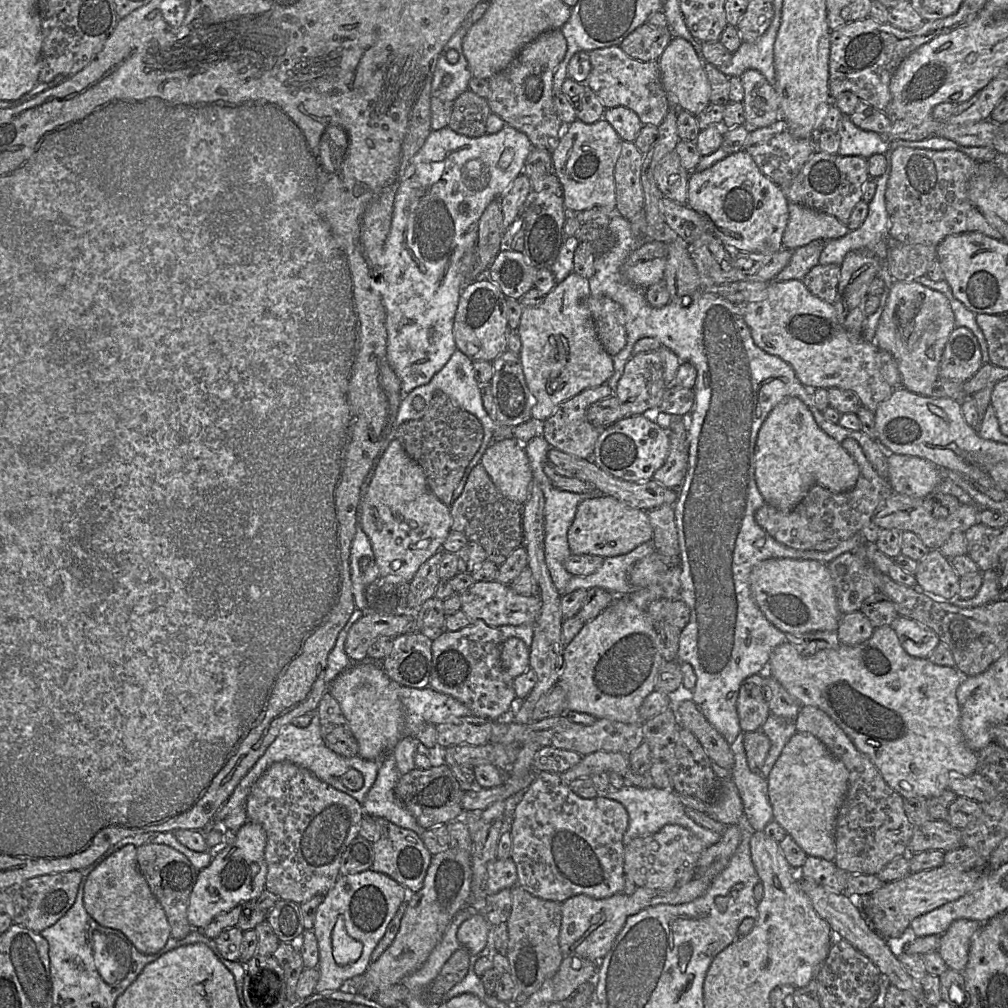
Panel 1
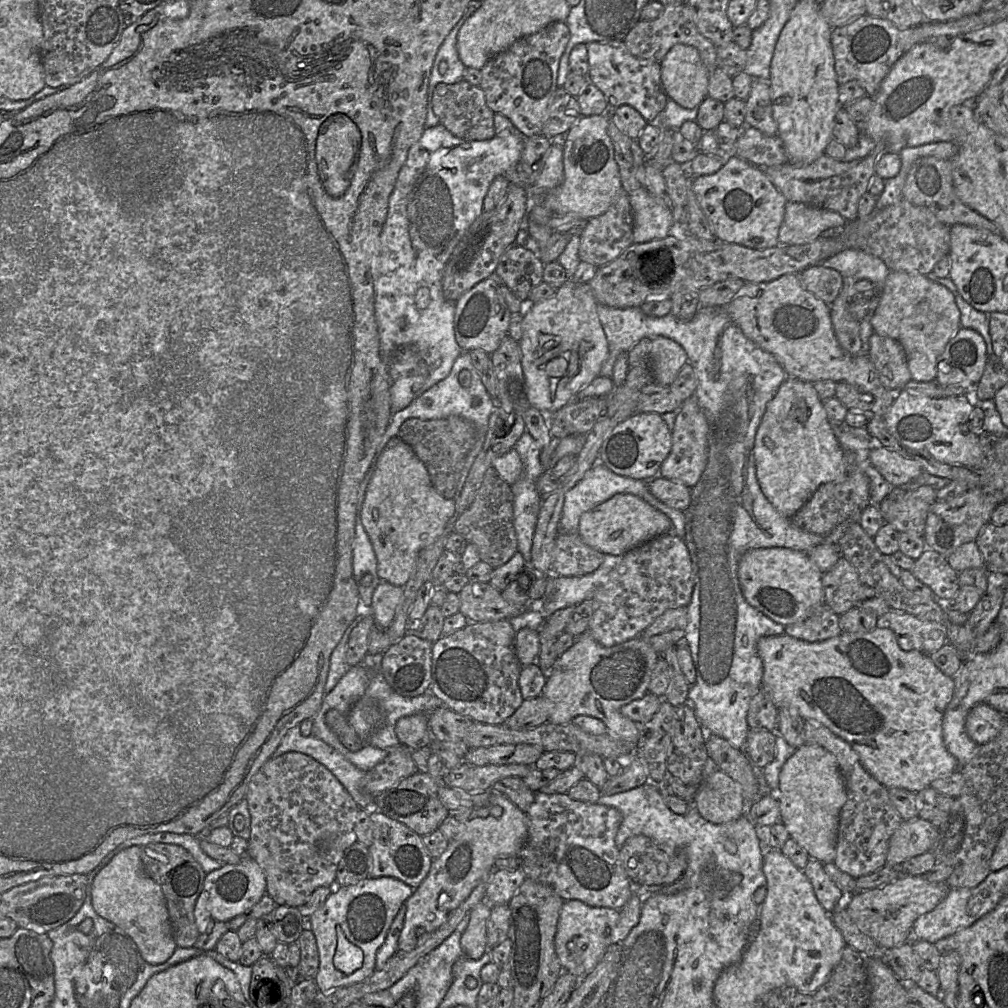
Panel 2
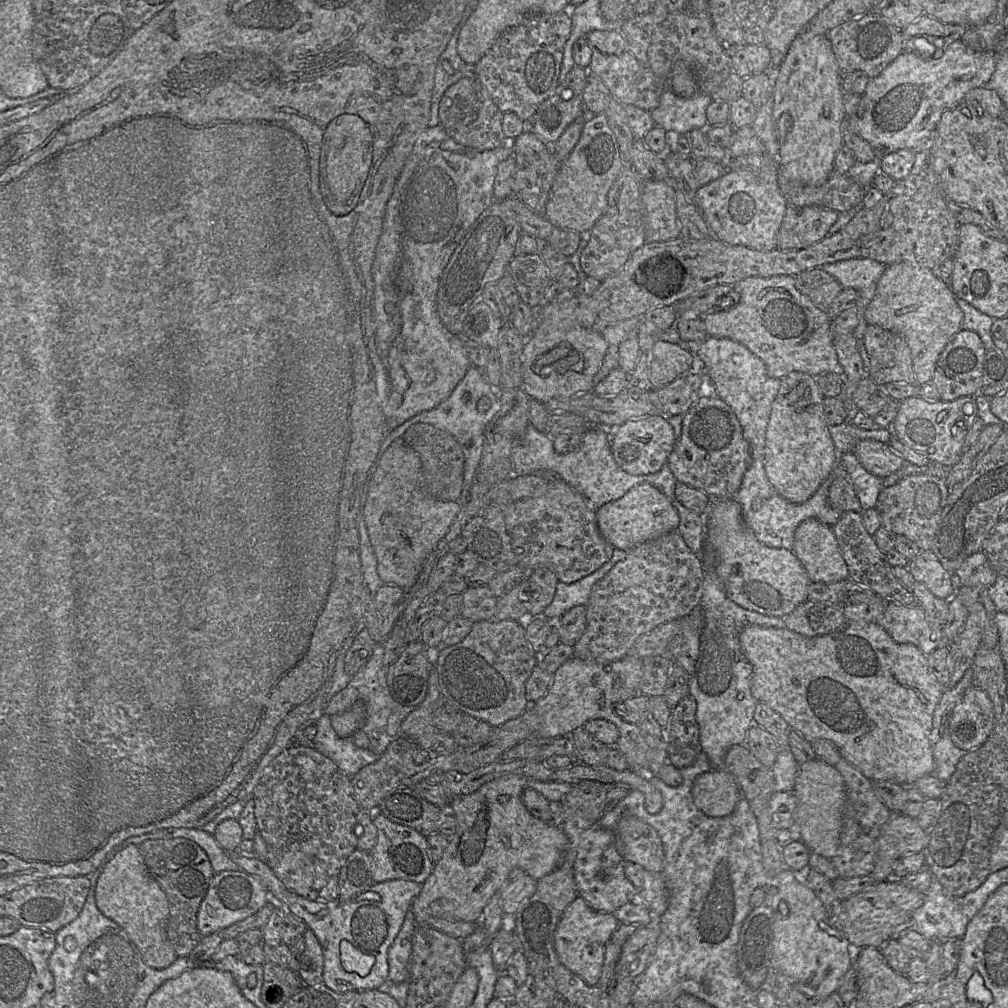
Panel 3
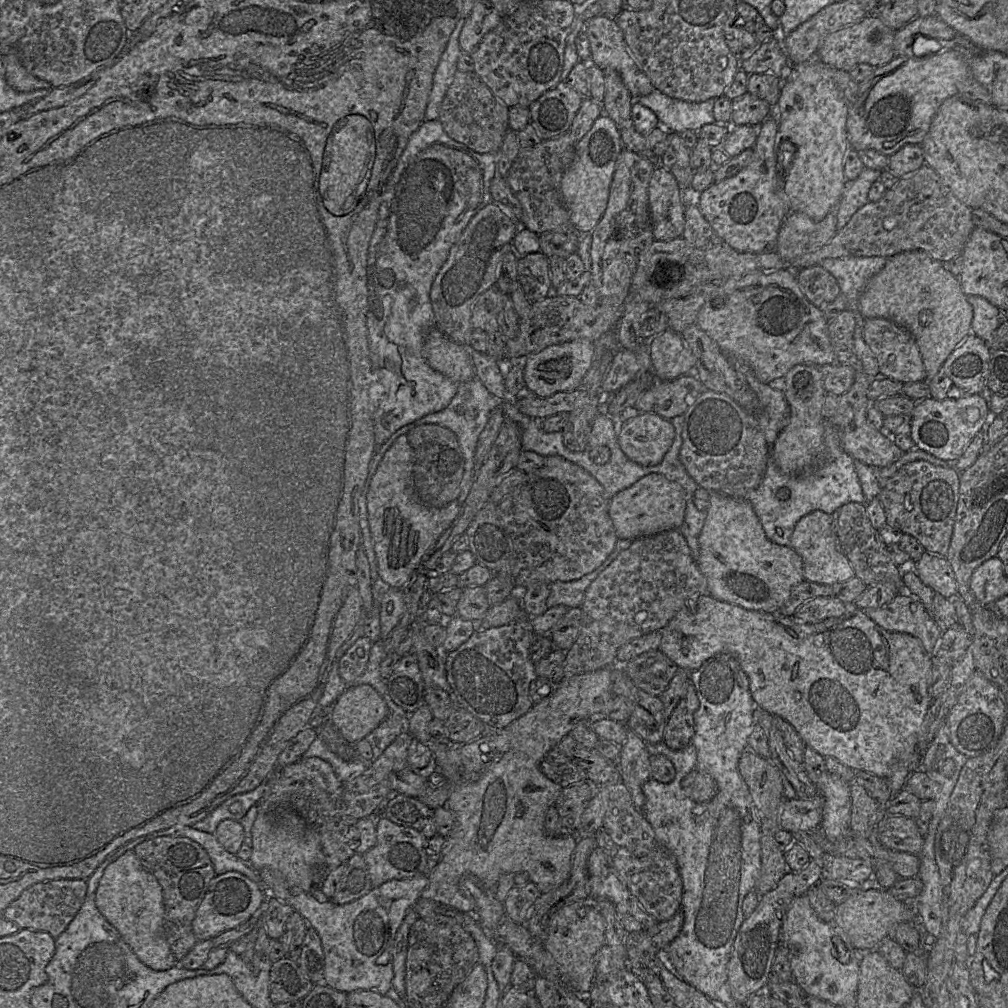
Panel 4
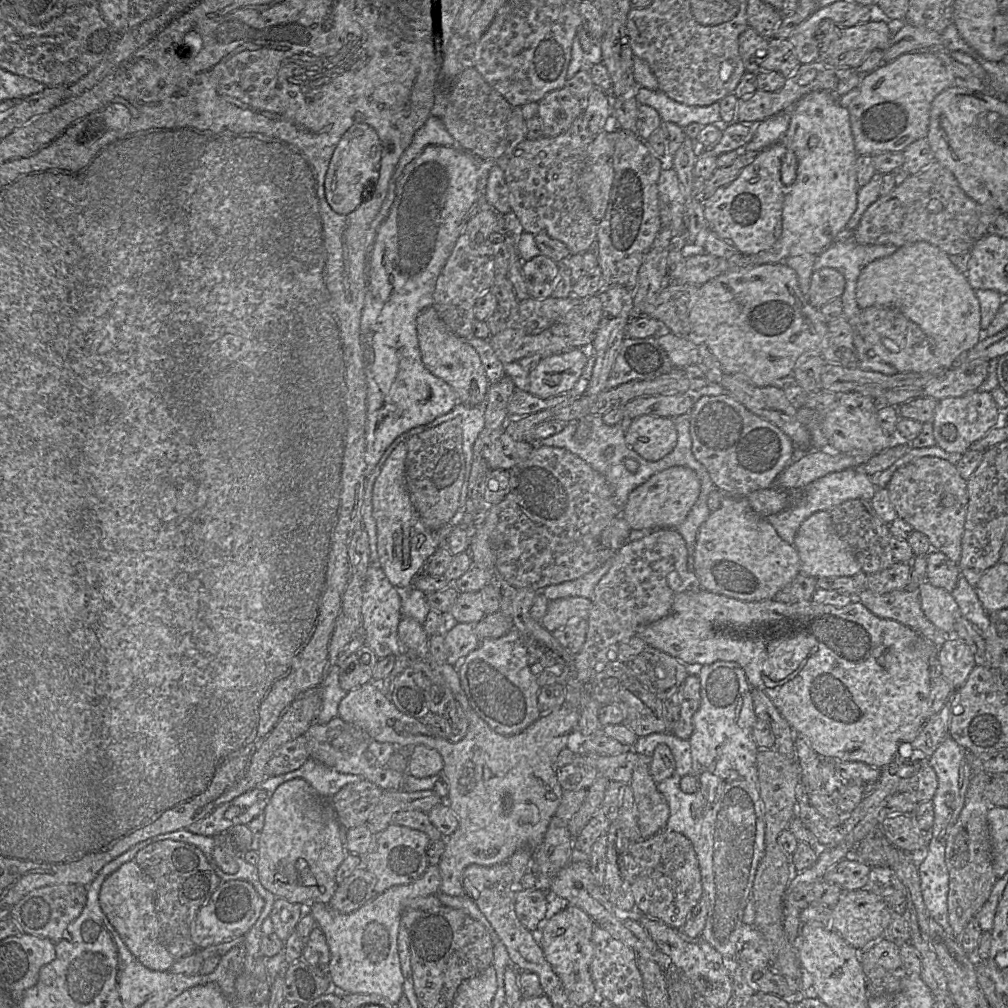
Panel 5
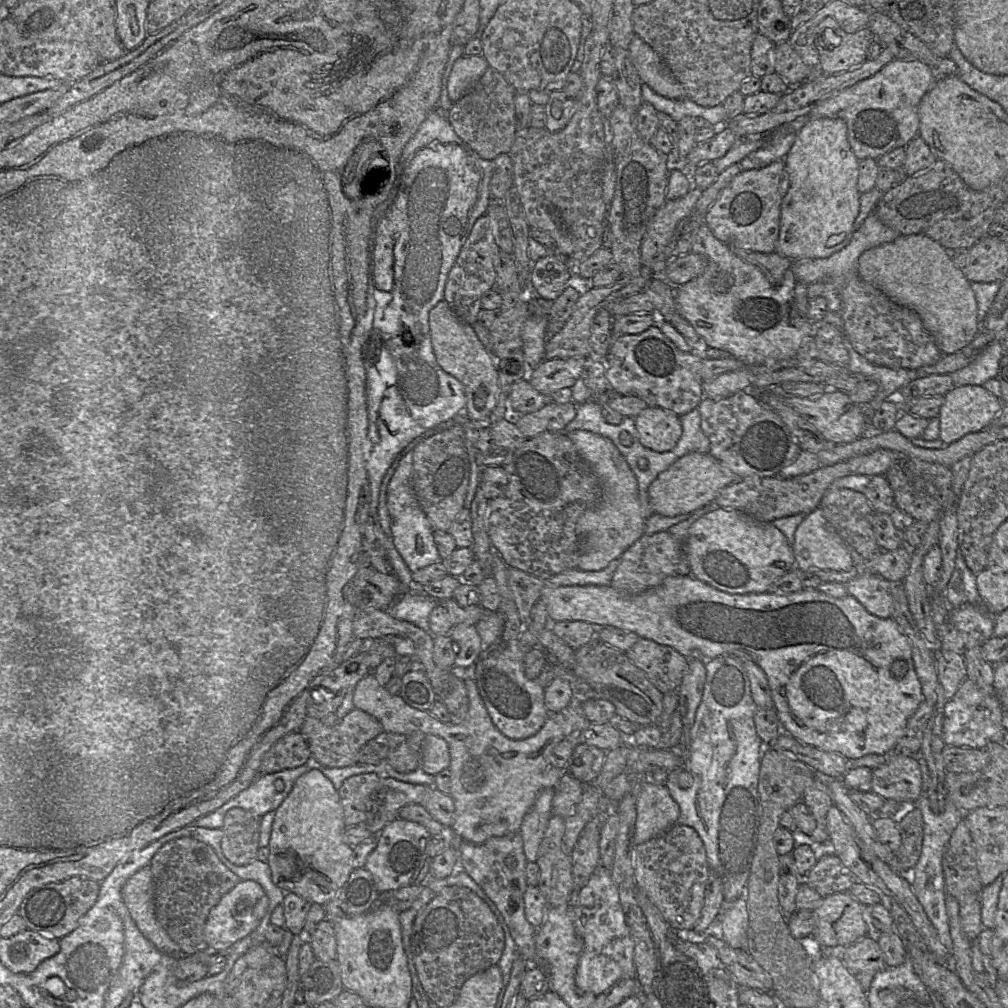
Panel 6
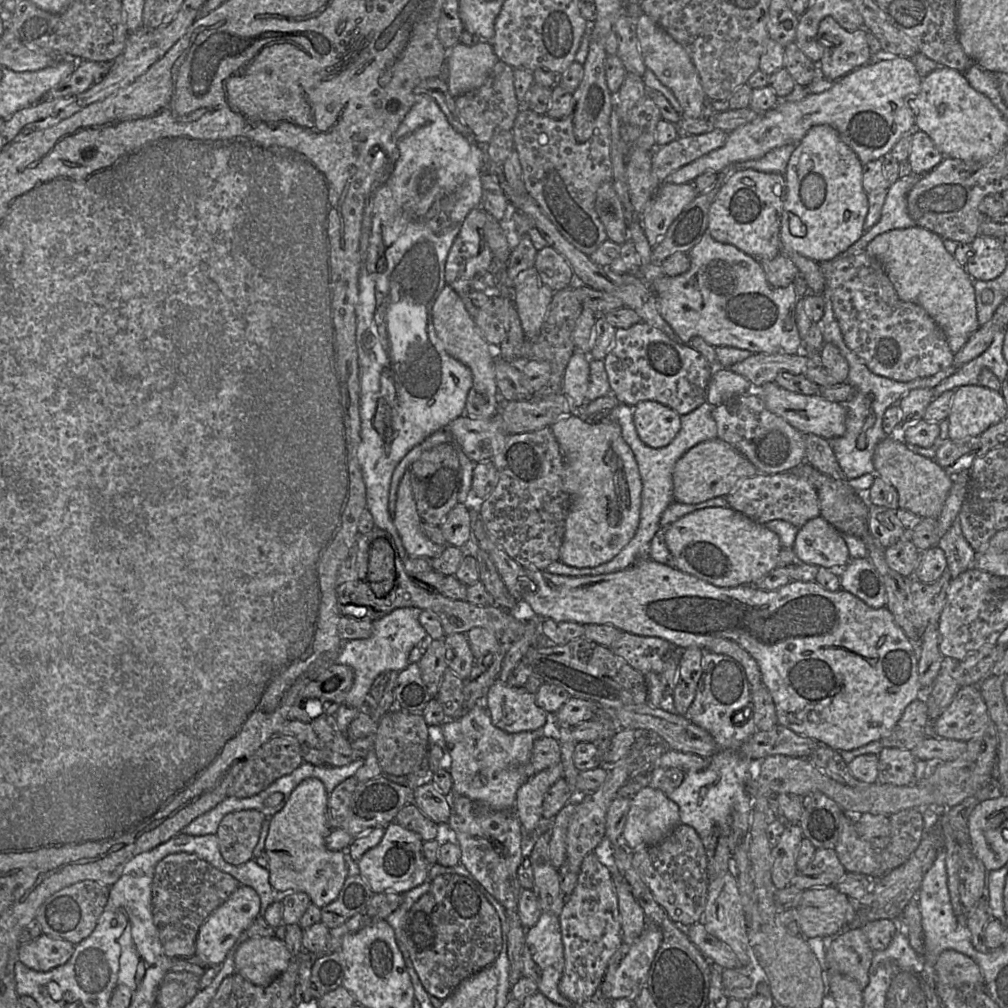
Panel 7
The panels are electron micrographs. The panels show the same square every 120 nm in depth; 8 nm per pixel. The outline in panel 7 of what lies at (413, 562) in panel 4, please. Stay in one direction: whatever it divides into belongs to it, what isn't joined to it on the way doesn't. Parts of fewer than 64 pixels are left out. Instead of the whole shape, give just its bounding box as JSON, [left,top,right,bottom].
[394,466,445,559]

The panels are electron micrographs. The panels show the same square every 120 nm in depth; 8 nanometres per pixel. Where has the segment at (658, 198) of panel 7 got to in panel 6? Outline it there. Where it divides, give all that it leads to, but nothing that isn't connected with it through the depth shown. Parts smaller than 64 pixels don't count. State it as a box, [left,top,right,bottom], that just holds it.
[641,187,702,266]

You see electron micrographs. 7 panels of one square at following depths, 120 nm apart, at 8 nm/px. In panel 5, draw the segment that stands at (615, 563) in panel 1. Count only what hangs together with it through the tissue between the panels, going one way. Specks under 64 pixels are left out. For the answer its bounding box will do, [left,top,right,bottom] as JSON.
[541,558,613,601]

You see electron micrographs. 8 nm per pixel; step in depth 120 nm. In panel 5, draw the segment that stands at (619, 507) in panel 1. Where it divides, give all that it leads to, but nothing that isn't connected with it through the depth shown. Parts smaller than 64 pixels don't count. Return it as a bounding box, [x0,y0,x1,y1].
[621,466,701,530]

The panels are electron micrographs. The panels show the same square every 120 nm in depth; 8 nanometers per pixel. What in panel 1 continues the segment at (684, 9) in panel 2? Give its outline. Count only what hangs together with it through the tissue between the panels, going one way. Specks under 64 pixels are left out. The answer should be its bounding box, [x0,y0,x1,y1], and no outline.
[619,22,673,62]

